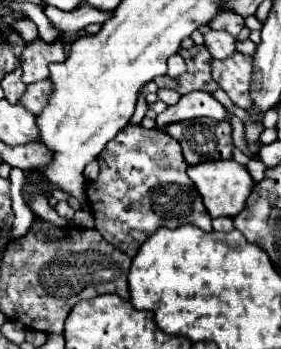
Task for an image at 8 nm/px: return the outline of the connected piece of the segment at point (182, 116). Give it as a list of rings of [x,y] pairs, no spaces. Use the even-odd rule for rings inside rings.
[[[193,91],[193,93],[183,95],[177,105],[171,105],[163,113],[159,113],[157,127],[163,129],[167,123],[197,119],[197,117],[209,117],[213,121],[229,119],[225,107],[213,95],[209,95],[205,91]]]

